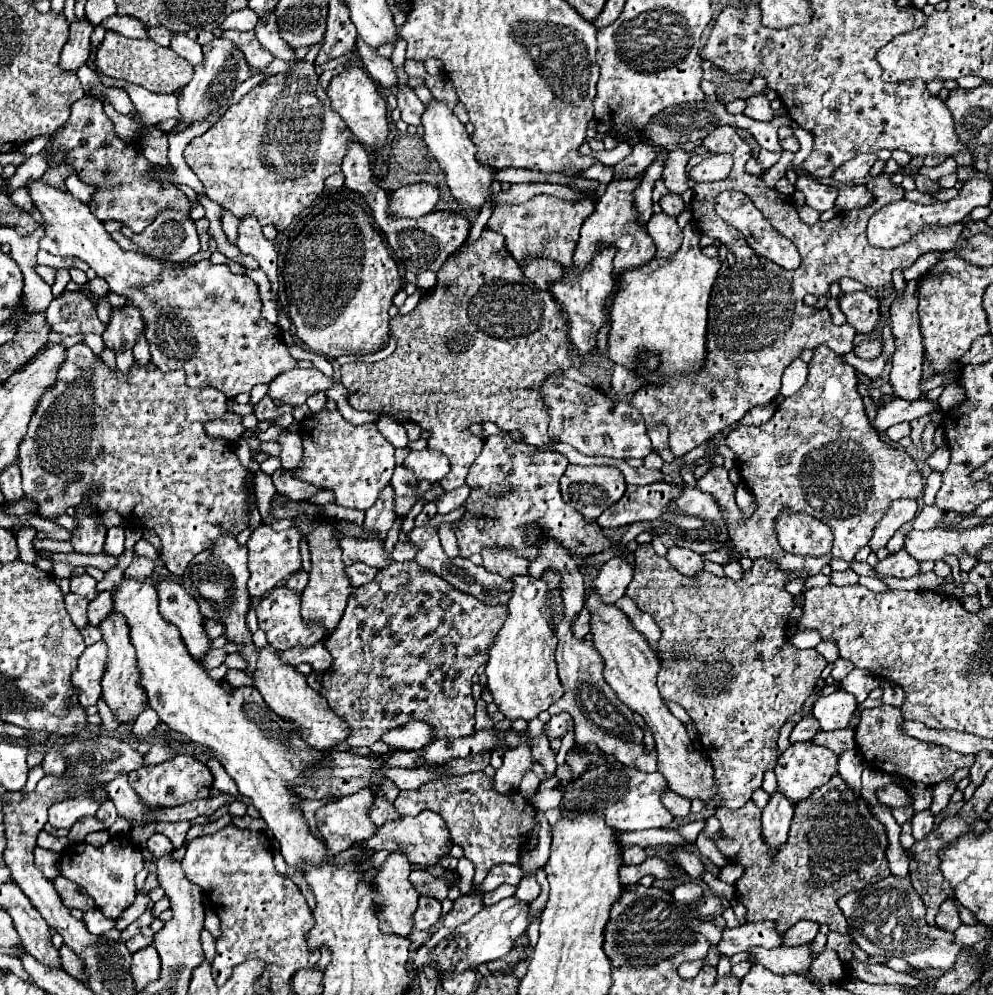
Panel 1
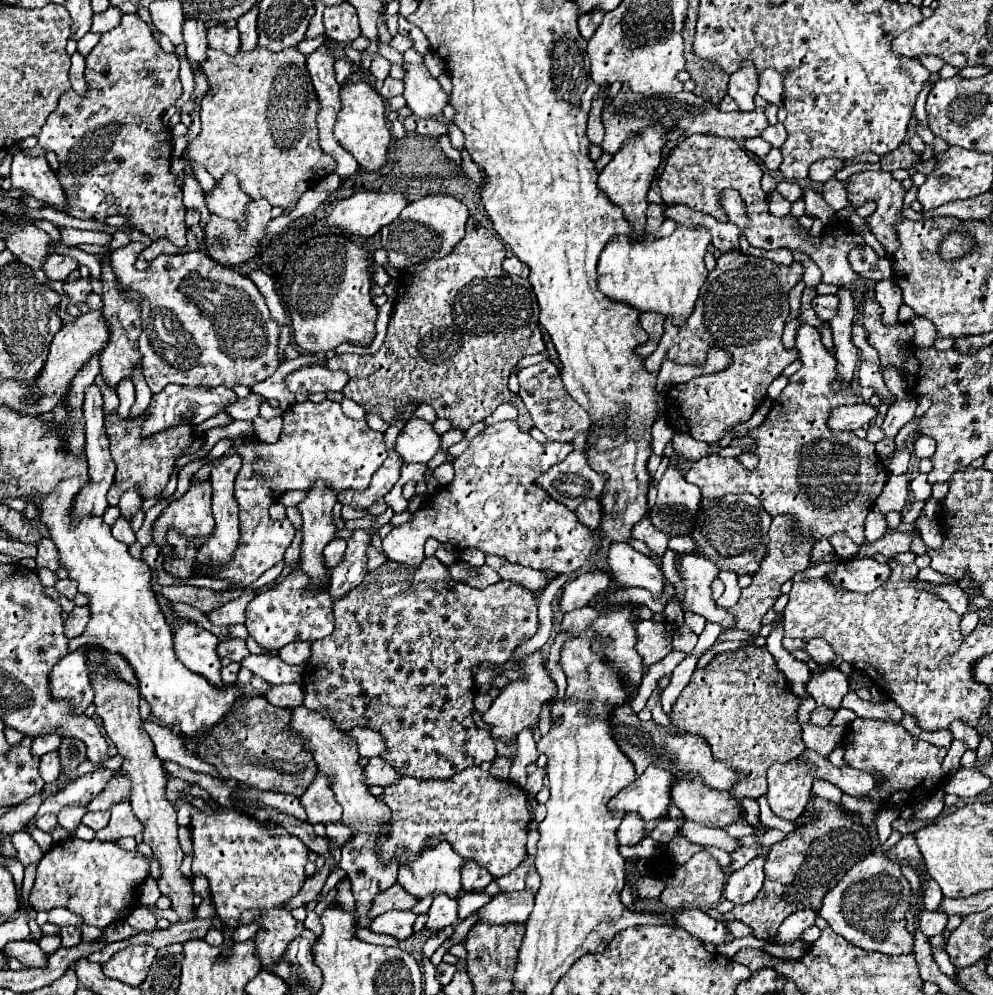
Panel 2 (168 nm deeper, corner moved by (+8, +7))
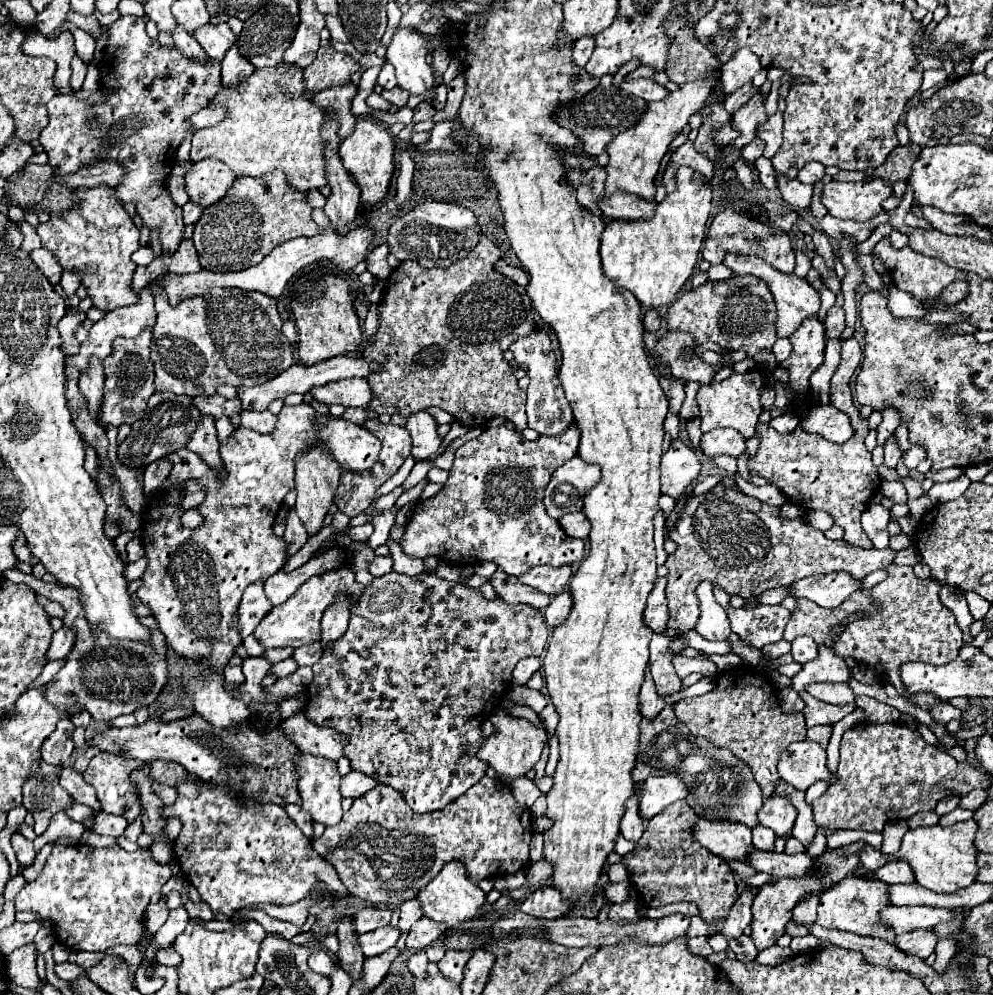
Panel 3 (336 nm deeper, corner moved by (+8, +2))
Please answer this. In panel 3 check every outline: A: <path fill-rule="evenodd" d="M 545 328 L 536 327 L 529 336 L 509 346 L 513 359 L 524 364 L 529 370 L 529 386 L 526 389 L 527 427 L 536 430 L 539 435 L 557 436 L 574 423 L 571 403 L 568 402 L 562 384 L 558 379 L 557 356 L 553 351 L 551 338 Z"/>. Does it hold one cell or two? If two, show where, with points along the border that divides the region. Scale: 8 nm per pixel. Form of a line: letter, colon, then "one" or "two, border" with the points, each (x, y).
A: one

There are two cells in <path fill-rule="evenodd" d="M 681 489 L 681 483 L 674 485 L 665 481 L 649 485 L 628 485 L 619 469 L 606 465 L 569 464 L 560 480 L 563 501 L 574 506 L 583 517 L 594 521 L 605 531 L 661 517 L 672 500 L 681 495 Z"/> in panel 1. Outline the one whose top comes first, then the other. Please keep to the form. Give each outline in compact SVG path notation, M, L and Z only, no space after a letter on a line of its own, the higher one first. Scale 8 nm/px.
M569 464L560 480L560 493L566 504L574 506L575 510L578 510L588 521L595 522L597 517L609 509L609 506L620 501L622 494L625 494L627 485L623 474L617 468L606 465L577 466Z
M665 481L649 485L627 485L620 501L614 502L595 523L605 531L620 526L633 525L639 521L652 521L665 513L673 499L681 495L682 484Z

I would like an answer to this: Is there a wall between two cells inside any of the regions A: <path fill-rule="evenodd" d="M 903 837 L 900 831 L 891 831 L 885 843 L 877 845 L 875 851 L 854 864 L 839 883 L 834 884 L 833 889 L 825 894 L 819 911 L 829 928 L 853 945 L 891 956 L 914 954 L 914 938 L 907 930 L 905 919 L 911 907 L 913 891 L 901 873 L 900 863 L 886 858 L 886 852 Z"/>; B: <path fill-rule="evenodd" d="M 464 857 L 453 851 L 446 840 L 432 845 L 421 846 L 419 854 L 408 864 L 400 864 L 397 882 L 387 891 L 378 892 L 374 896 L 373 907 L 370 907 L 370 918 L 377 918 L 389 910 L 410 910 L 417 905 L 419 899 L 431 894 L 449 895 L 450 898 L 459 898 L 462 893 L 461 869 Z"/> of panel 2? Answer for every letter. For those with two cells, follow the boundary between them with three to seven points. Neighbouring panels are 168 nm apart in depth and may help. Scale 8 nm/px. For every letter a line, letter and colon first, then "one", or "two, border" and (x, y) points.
A: one
B: two, border (397, 882), (408, 891), (419, 898)

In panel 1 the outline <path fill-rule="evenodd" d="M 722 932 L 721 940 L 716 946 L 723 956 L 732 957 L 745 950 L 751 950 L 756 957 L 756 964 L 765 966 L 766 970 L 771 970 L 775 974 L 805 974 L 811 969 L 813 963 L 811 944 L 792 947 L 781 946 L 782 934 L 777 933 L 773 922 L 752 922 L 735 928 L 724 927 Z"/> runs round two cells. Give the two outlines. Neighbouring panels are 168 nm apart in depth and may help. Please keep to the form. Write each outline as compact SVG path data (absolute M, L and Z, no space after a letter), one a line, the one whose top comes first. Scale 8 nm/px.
M770 921L746 923L735 928L724 927L722 932L716 946L723 956L732 957L756 947L770 949L782 943L782 934L777 933L774 923Z
M811 944L770 949L756 947L751 951L756 957L756 964L765 966L766 970L775 974L805 974L813 963Z

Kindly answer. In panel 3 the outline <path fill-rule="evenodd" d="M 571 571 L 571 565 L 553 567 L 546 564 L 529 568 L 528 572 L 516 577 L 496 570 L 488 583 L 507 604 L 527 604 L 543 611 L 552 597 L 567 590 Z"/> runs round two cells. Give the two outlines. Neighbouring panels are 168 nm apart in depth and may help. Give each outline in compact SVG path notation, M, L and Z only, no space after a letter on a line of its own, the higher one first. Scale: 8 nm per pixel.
M546 564L529 568L528 572L523 572L518 579L521 584L526 584L526 586L555 597L561 591L567 590L572 576L571 571L571 565L553 567Z
M496 570L488 583L493 585L495 592L507 604L527 604L529 607L543 611L546 606L549 606L552 599L552 596L526 586L526 584L521 584L518 577L509 576L501 570Z

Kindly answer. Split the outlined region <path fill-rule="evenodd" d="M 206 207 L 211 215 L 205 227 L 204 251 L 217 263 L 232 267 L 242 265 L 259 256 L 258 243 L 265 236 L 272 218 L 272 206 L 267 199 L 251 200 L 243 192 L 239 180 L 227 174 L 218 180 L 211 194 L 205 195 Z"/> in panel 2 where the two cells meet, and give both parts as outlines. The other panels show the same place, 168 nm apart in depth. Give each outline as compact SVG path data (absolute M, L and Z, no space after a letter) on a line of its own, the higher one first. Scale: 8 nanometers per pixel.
M227 174L218 180L212 193L205 195L205 201L211 214L224 220L233 220L239 228L245 227L251 199L243 192L234 175Z
M267 199L251 200L247 207L248 218L246 218L244 228L239 228L233 220L224 220L218 215L211 214L204 229L204 251L207 251L207 254L214 261L225 265L225 267L242 265L242 263L251 261L254 257L256 258L259 256L258 243L265 236L266 227L272 218L271 210L272 206Z

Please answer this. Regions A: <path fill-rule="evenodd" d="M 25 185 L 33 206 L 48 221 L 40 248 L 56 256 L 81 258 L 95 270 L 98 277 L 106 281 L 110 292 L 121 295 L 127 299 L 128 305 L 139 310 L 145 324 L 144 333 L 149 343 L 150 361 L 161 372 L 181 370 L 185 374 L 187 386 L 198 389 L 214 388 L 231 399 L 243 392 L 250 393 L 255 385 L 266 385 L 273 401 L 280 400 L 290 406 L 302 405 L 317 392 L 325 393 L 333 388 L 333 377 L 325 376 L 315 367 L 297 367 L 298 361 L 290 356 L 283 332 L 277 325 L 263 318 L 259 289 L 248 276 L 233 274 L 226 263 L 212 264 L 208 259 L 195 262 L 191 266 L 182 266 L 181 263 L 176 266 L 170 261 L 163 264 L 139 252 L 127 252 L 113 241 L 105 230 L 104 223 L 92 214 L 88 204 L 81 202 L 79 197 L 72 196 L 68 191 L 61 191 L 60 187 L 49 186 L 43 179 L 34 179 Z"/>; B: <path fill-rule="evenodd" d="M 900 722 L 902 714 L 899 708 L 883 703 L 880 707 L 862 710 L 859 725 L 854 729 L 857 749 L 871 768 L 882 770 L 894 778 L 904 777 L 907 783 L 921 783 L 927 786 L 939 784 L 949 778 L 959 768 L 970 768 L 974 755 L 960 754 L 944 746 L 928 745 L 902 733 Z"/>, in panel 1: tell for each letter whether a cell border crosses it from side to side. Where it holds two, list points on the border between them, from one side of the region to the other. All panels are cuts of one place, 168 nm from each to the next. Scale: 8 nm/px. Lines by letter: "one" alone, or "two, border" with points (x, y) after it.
A: two, border (296, 367), (279, 373), (266, 385)
B: one

